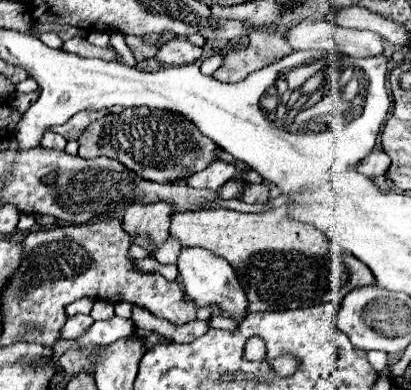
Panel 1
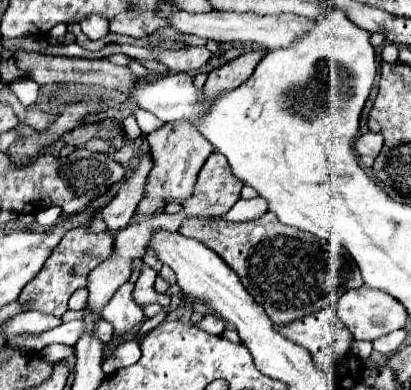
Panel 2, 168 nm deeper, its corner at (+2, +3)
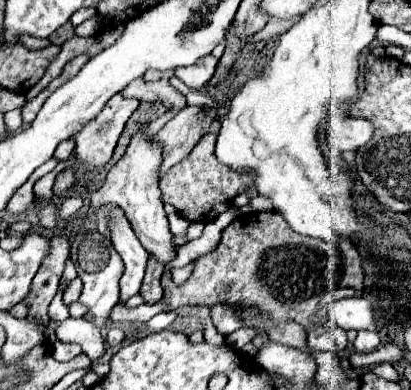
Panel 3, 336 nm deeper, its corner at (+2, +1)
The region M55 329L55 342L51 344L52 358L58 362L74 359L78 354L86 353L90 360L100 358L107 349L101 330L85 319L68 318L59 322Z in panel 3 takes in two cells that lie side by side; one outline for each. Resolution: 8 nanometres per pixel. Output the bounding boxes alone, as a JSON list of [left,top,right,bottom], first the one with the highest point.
[[55,317,107,361],[51,338,83,362]]

